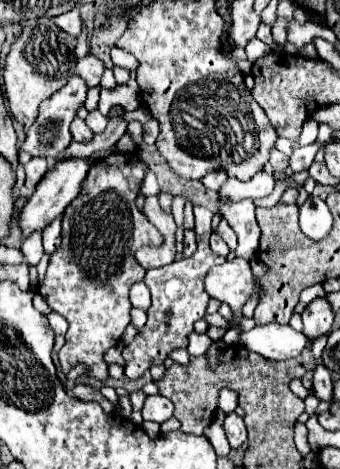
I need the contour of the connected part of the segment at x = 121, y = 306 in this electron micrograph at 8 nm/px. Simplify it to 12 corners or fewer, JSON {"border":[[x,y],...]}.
{"border":[[135,152],[95,162],[39,294],[69,322],[63,374],[107,380],[141,246]]}

